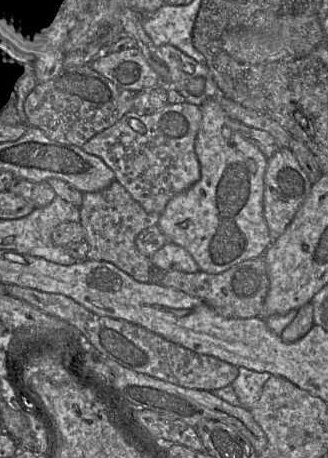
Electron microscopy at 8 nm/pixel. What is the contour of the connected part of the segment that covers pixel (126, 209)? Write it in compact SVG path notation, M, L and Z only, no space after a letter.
M116 180L101 191L83 193L79 211L80 224L89 245L88 260L110 262L138 282L151 281L152 262L137 249L135 240L141 231L157 225L161 214L146 211Z

